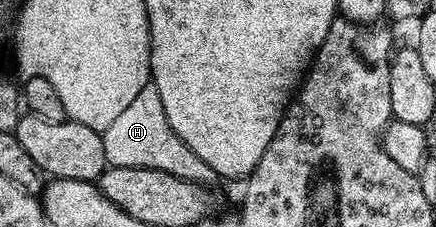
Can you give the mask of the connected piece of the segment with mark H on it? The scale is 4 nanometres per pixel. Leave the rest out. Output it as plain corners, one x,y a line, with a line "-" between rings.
151,81
135,95
131,103
102,130
101,134
104,139
105,162
108,166
135,166
167,171
177,178
187,178
189,181
204,185
210,184
209,181
216,178
216,173
211,171
211,167
208,167
207,163
204,163
203,159
200,159
171,128
166,112
163,111
159,91

